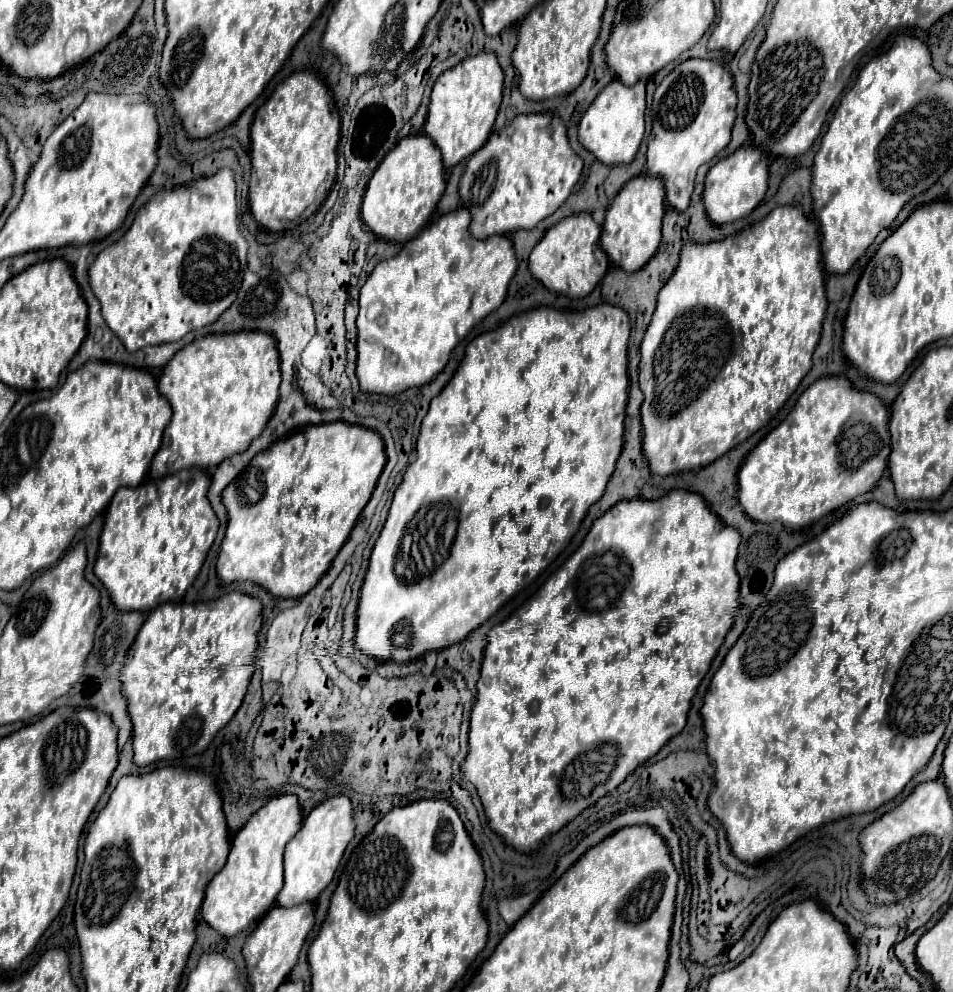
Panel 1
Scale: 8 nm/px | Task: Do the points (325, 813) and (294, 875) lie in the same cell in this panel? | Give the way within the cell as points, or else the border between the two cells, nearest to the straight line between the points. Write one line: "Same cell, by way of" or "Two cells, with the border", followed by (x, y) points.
Same cell, by way of (291, 874)

